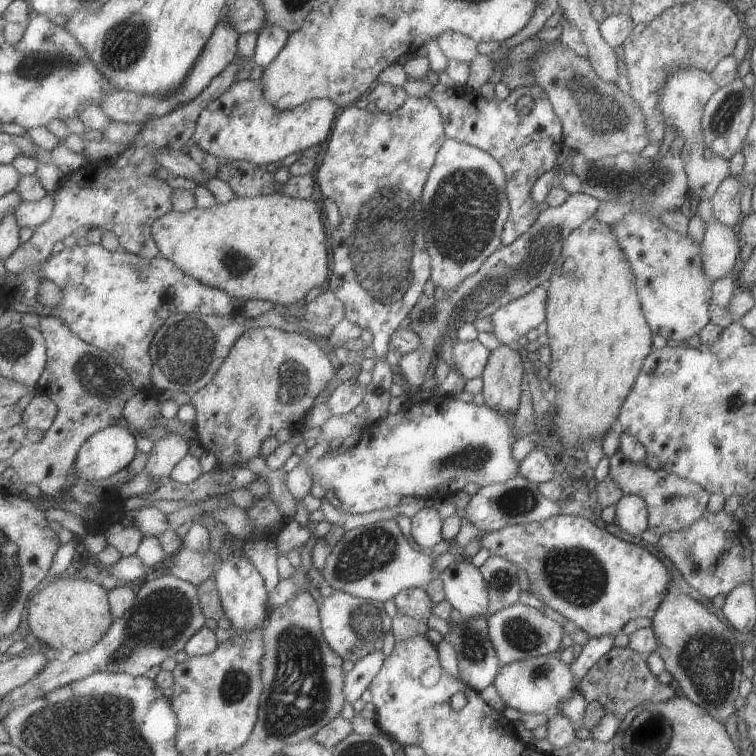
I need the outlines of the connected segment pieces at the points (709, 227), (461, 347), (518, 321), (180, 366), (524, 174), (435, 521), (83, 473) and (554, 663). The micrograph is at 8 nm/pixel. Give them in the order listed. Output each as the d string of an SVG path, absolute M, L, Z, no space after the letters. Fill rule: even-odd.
M709 199L698 200L697 213L705 224L699 256L703 276L709 282L723 278L738 266L739 240L736 226L729 228L717 222L711 214Z
M479 340L471 342L458 341L453 348L455 356L455 370L469 381L482 378L492 356L492 351L483 346Z
M545 287L535 288L533 292L529 292L526 296L499 308L490 319L493 322L492 333L501 344L522 343L530 330L536 329L539 324L547 321L547 289Z
M276 308L261 316L245 318L240 313L233 316L214 316L201 314L172 314L161 326L153 340L150 350L153 369L151 381L155 393L172 391L175 393L188 393L191 397L207 388L216 377L219 368L225 363L231 353L235 342L257 327L275 327L288 332L306 332L302 322L289 322L283 316L283 309Z
M469 84L453 87L443 93L429 91L428 98L435 100L444 115L444 124L448 138L461 140L481 148L491 154L504 167L508 179L508 198L511 213L505 224L502 245L513 245L523 234L532 230L533 224L540 218L539 206L531 198L533 184L557 166L557 160L565 145L564 126L557 116L549 94L539 85L521 86L512 90L506 100L496 98L487 100ZM521 96L533 98L529 114L517 110L517 100Z
M437 505L419 510L412 520L411 540L423 549L433 547L444 539L441 514L437 512Z
M123 423L97 432L77 456L76 476L102 480L128 469L140 451L137 436Z
M558 653L503 665L494 686L506 707L521 713L545 714L549 720L561 714L561 702L577 688L571 664L561 661Z

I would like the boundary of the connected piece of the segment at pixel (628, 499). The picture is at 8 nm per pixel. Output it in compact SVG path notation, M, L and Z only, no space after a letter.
M625 494L616 503L615 522L619 530L630 537L640 535L647 527L647 506L633 494Z

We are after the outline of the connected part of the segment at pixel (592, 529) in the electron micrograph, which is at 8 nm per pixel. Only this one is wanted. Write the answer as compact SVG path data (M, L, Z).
M562 513L540 522L507 526L480 537L482 546L491 550L493 555L507 558L525 571L530 580L529 592L535 598L571 620L589 638L614 636L635 618L652 620L671 583L667 568L655 556L635 543L624 542L597 528L591 517Z

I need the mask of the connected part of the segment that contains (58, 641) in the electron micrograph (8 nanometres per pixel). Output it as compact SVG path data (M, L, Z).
M74 571L56 577L55 582L39 590L28 608L29 629L40 642L59 651L66 648L74 653L91 650L109 633L114 621L109 591Z

